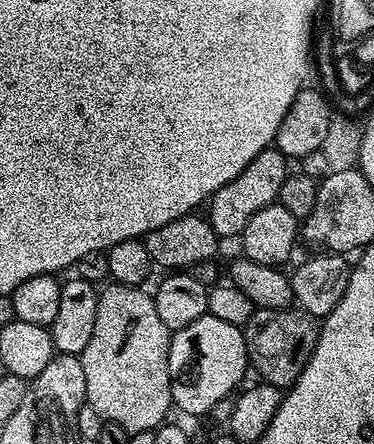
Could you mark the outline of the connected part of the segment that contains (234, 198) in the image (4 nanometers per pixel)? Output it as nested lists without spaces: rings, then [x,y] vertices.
[[[269,149],[258,153],[258,157],[254,157],[254,161],[250,161],[250,165],[246,165],[246,169],[242,169],[234,181],[222,185],[222,189],[218,189],[206,204],[206,218],[217,237],[243,236],[250,217],[258,213],[258,209],[266,209],[266,205],[279,200],[282,185],[290,174],[288,167],[289,160],[285,159],[281,151]]]

